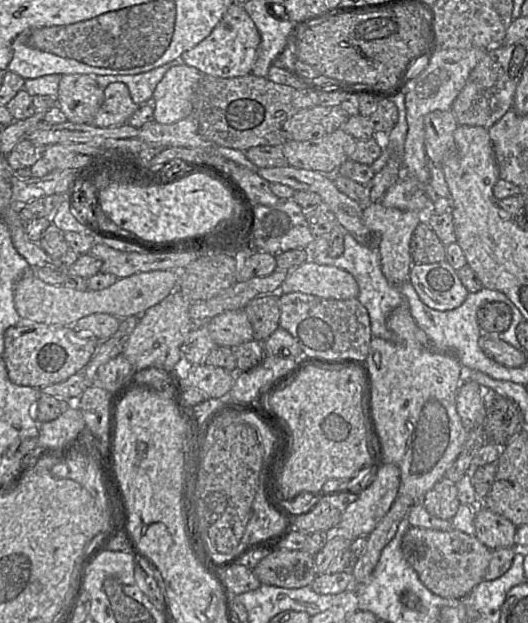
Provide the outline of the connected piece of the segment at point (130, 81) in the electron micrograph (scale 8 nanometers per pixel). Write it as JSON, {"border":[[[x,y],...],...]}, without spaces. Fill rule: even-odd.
{"border":[[[176,59],[148,72],[132,75],[91,75],[97,84],[105,89],[111,83],[123,83],[127,86],[132,101],[137,105],[151,102],[153,92],[165,73],[172,67],[182,65],[181,59]]]}

